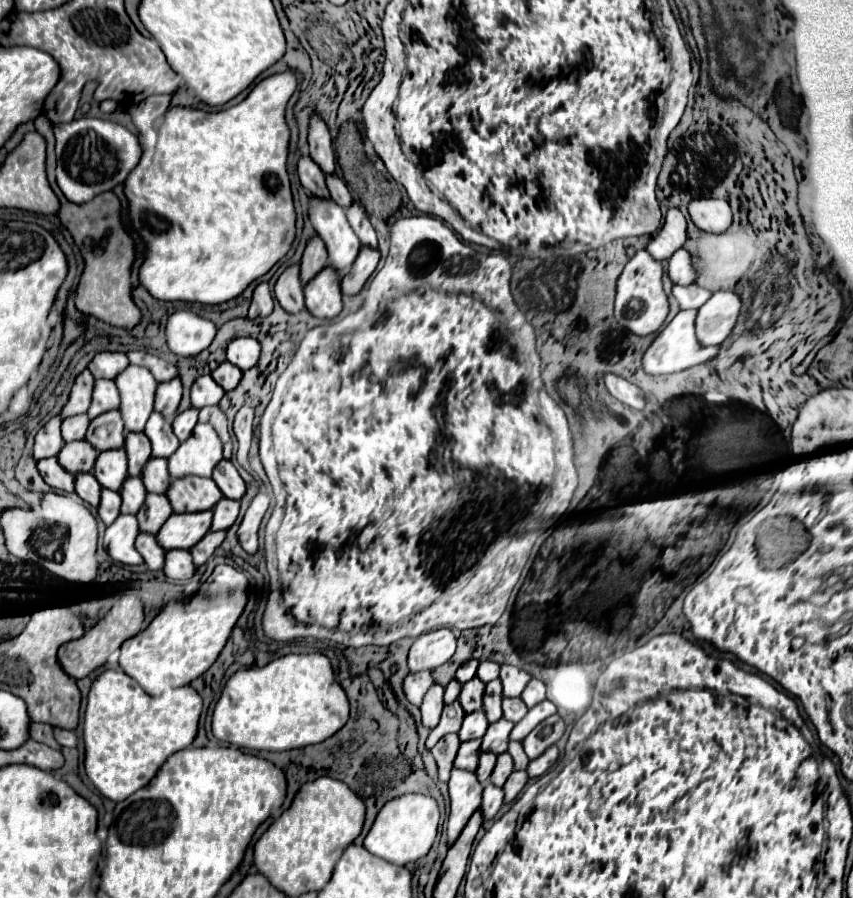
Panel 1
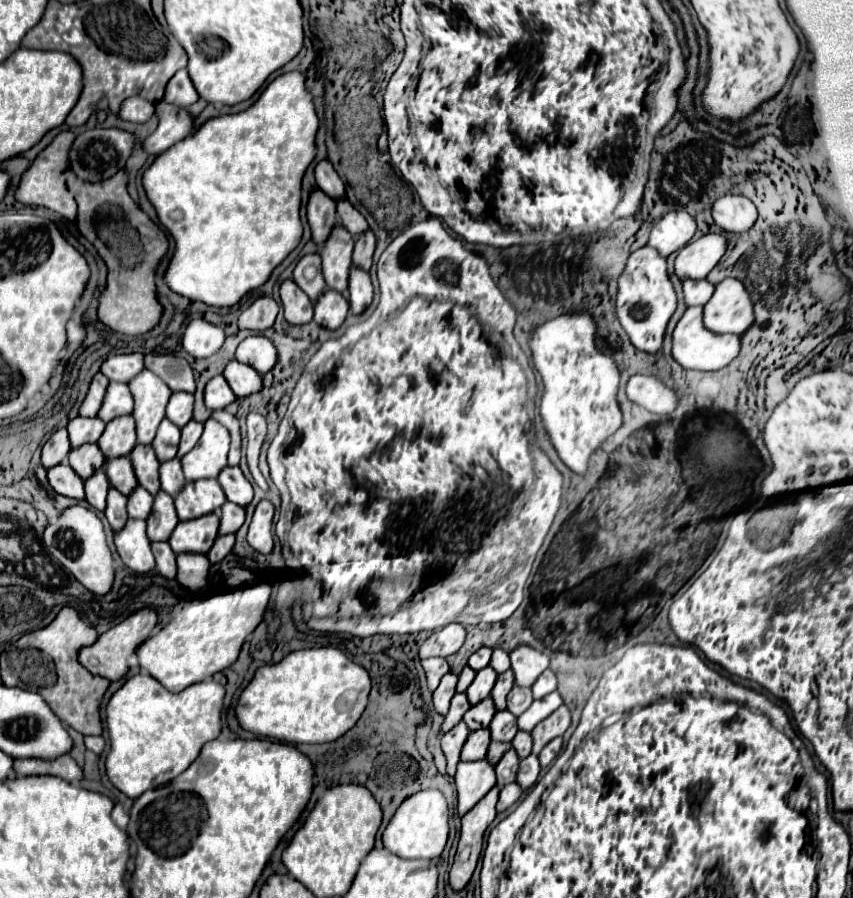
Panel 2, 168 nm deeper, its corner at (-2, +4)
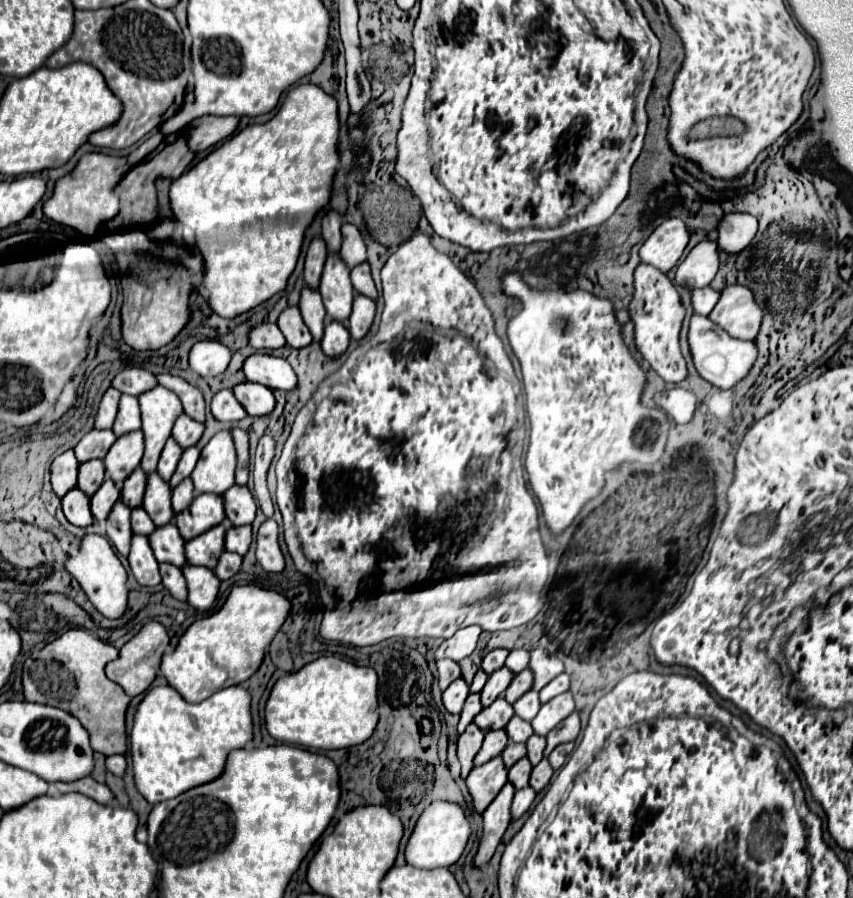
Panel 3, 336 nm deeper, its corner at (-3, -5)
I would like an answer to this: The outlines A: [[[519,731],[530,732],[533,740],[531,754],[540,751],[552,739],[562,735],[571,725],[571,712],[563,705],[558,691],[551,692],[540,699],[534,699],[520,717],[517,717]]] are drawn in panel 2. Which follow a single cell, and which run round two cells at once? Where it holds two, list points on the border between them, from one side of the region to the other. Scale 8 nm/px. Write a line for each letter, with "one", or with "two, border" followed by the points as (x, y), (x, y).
A: two, border (563, 705), (560, 705), (540, 721), (530, 732)

